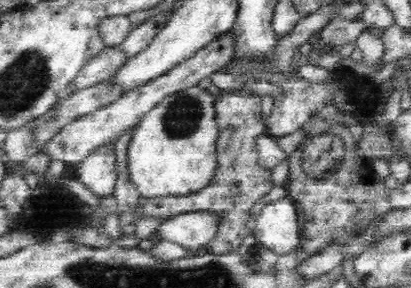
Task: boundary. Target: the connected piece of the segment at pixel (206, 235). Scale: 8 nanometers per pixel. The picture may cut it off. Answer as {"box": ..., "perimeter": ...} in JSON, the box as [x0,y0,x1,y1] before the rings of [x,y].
{"box":[158,210,220,251],"perimeter":[[[208,210],[184,212],[165,220],[158,229],[158,237],[193,251],[210,245],[218,237],[220,227],[218,217]]]}

